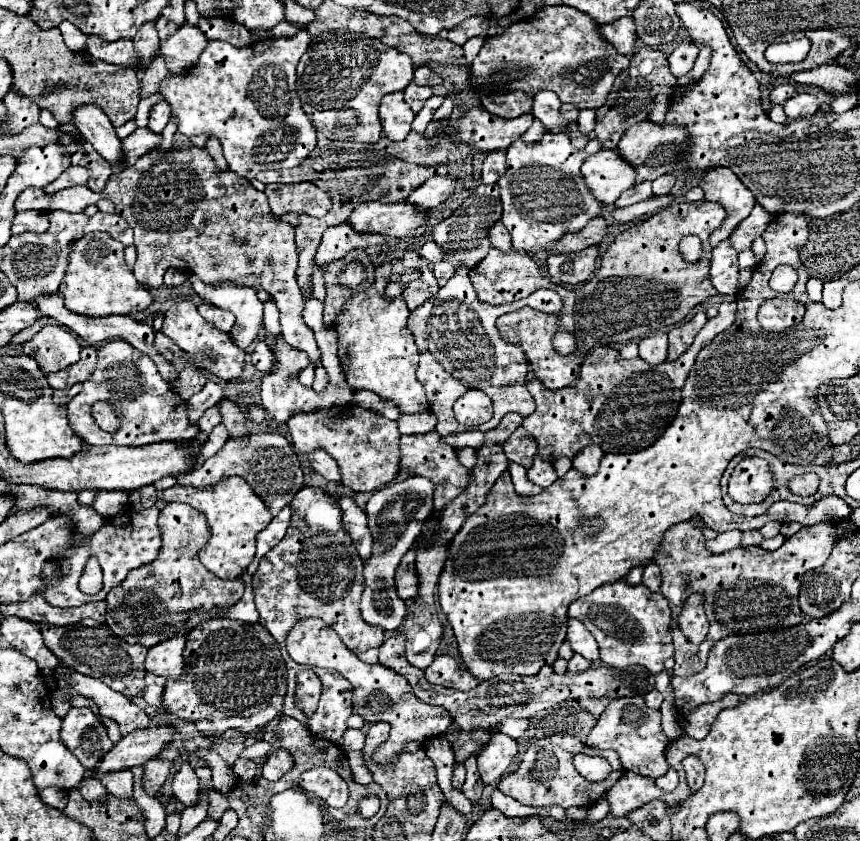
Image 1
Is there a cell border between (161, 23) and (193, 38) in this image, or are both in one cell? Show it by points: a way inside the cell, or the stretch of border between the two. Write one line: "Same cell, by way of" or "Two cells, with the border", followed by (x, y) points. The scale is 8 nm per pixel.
Two cells, with the border (159, 41), (166, 41), (170, 36), (173, 36), (178, 31), (179, 27)

